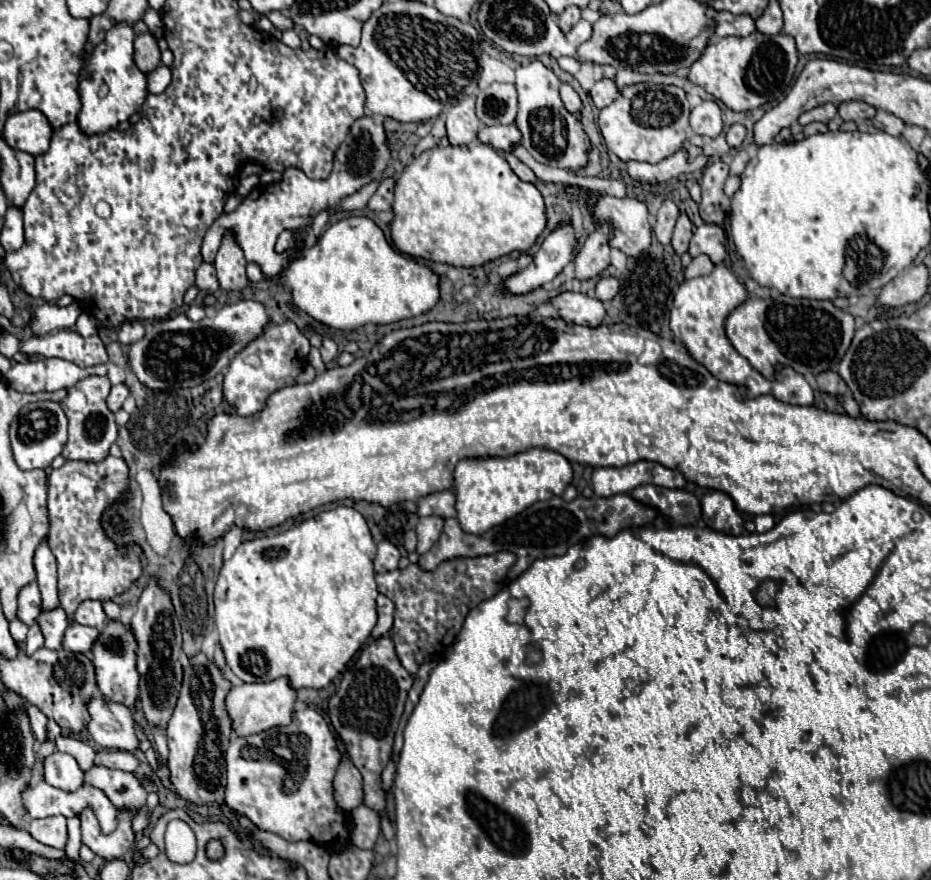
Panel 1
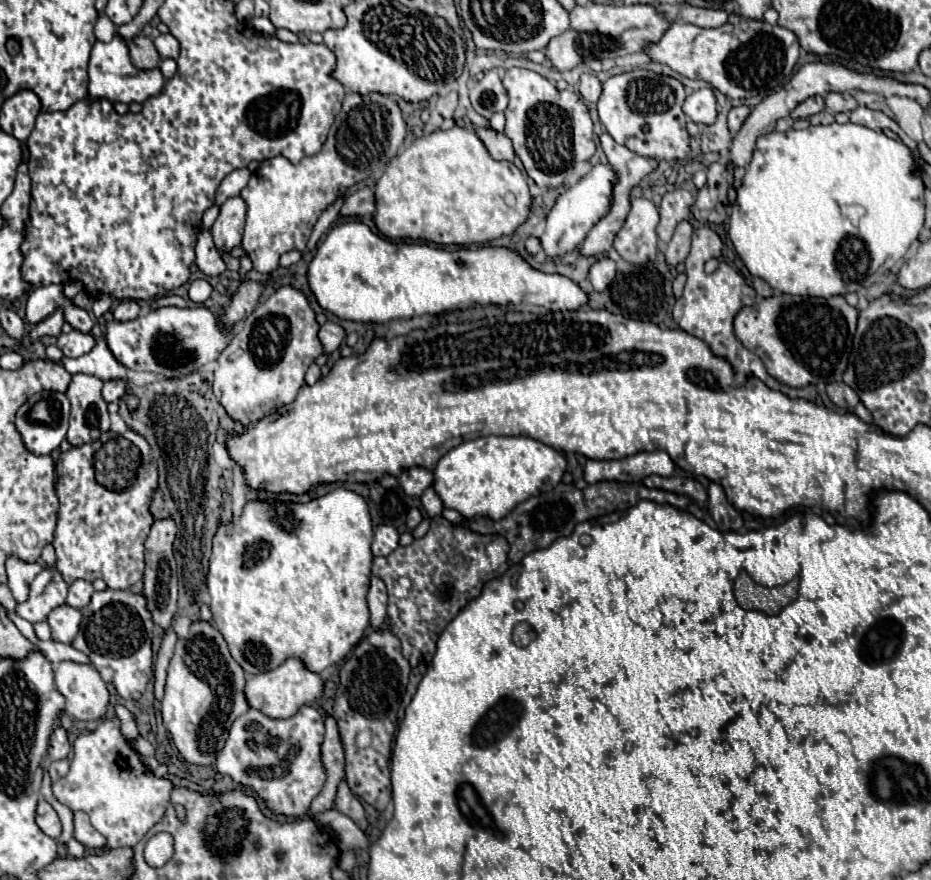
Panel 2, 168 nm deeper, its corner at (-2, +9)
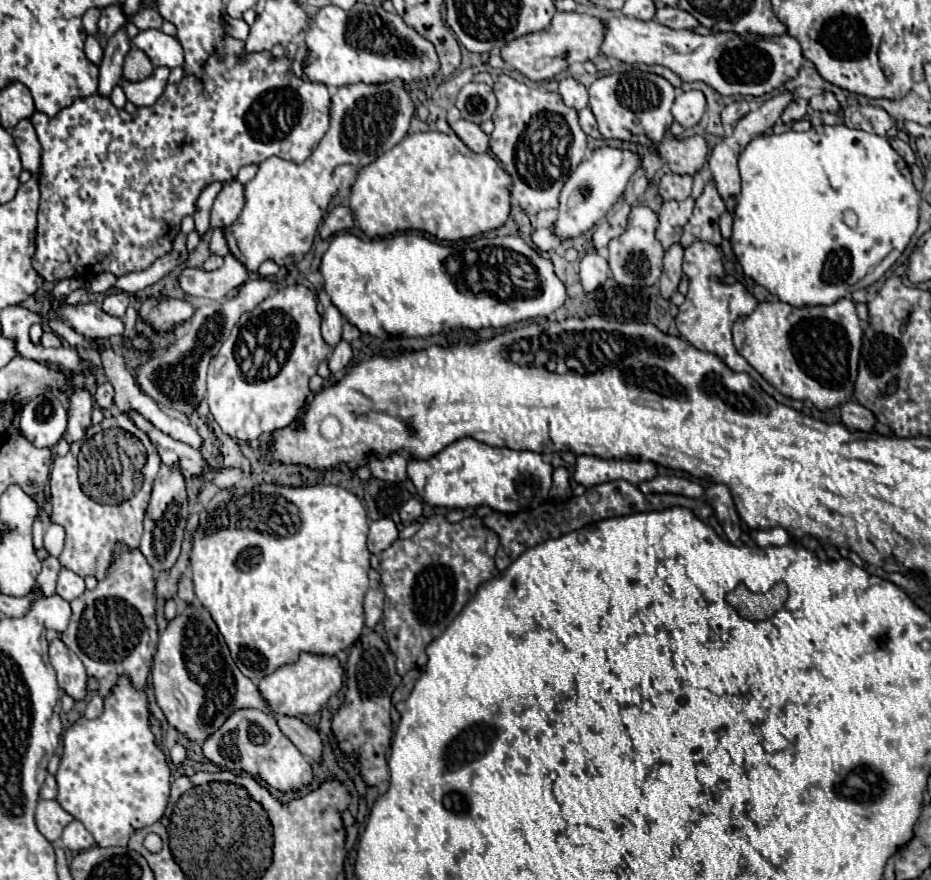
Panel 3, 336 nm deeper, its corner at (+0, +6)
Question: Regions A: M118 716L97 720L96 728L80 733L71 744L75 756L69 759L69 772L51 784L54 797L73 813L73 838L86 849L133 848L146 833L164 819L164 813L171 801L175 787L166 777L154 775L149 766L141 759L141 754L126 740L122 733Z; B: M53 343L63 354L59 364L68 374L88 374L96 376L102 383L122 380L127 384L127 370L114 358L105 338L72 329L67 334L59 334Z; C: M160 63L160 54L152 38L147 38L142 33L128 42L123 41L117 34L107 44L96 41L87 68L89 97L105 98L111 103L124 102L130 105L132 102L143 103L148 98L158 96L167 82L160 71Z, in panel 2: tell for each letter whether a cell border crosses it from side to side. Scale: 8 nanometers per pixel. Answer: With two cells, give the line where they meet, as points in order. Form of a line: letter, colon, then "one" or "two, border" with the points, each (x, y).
A: two, border (72, 812), (80, 810), (88, 816), (92, 826), (105, 839), (106, 847)
B: two, border (96, 338), (88, 351), (76, 357), (63, 357)
C: two, border (127, 42), (129, 59), (133, 65), (139, 69), (158, 67)

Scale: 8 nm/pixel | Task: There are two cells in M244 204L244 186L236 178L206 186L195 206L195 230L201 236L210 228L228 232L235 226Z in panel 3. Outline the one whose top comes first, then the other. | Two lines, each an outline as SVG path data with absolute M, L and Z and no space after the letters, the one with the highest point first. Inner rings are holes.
M238 179L223 182L222 191L215 197L211 209L210 228L225 233L233 229L244 204L244 186Z
M214 182L206 186L206 189L198 196L198 202L195 206L193 219L195 221L195 230L202 236L210 229L211 209L215 197L222 191L223 182Z

